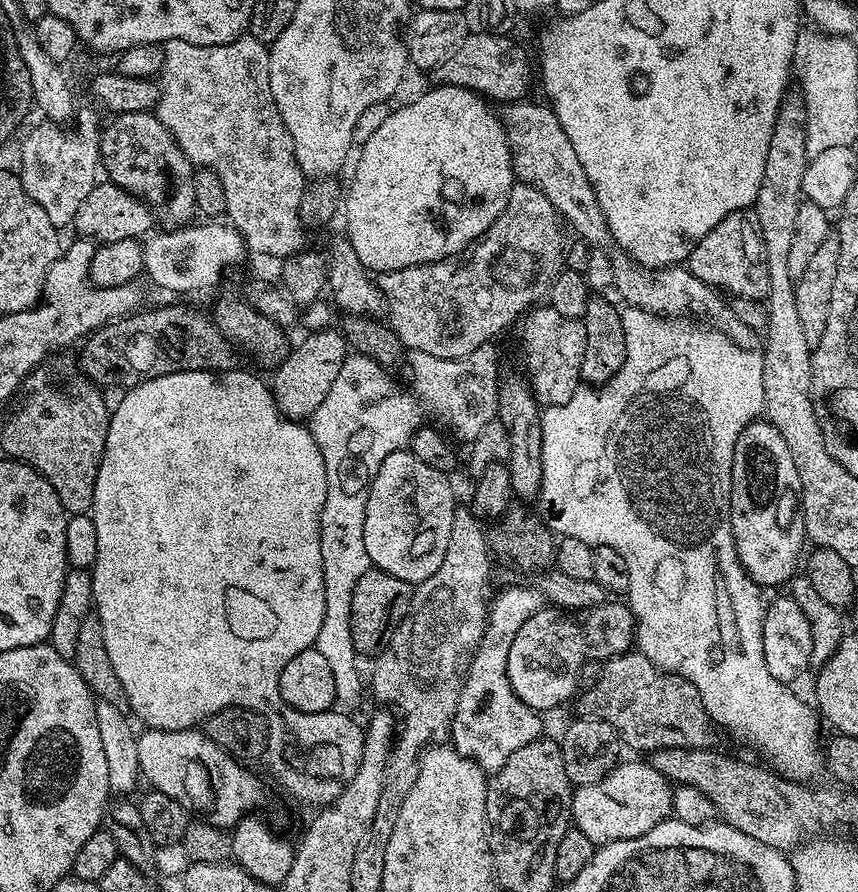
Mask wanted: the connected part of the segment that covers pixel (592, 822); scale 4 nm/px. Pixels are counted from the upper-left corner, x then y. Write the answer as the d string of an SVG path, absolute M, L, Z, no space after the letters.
M625 759L623 762L617 763L616 767L608 771L606 778L602 778L593 784L579 785L573 791L571 823L578 830L582 830L582 834L586 834L586 838L590 838L592 844L599 846L619 840L638 838L642 834L654 830L654 826L658 826L663 820L669 819L673 815L672 794L674 788L668 777L662 775L658 770L654 770L651 763L644 761L643 764L640 761L643 759L632 759L636 760L626 761L627 759Z

